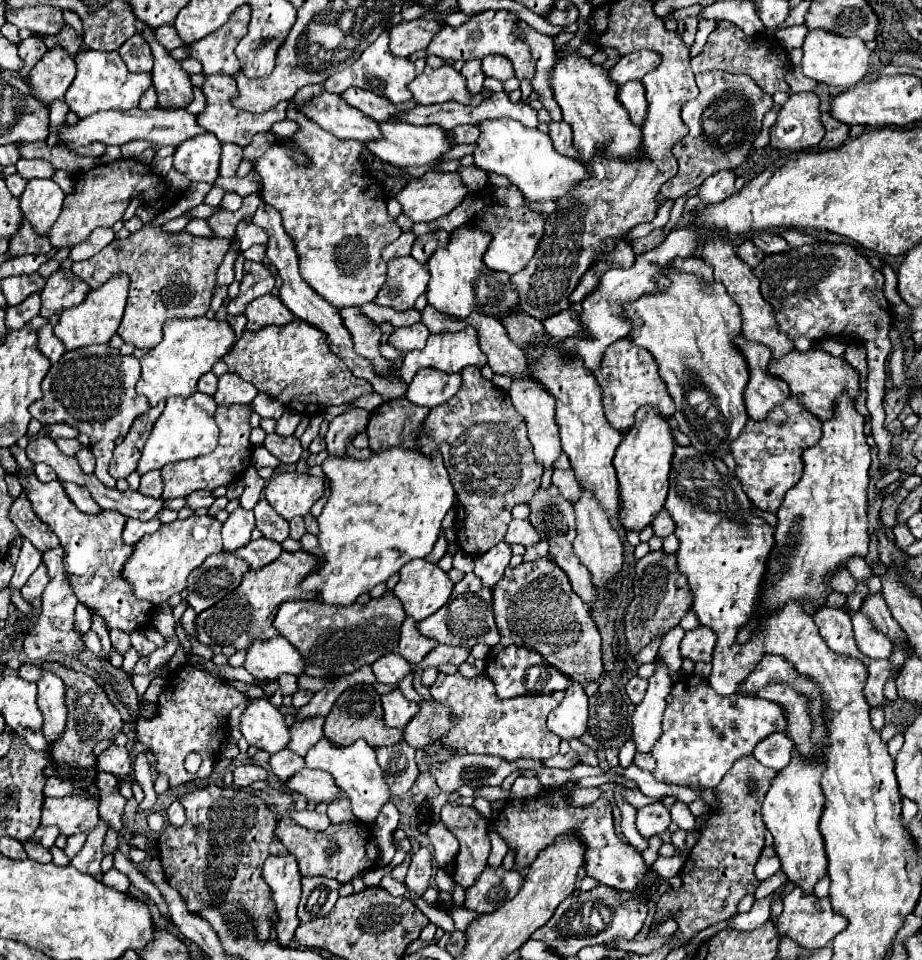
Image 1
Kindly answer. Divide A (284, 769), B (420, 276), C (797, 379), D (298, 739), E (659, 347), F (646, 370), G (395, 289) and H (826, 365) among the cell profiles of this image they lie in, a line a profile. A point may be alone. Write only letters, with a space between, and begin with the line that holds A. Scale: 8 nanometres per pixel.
A
B G
C H
D
E
F

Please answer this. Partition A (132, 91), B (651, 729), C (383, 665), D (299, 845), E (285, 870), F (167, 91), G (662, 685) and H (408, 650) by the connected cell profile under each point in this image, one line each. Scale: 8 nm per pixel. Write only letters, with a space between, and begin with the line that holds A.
A
B G
C
D
E
F
H

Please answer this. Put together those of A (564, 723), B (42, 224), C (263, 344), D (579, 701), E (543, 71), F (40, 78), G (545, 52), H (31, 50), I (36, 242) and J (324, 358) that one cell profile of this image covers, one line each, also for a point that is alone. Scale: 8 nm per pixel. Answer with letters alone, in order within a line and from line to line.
A D
B
C J
E G
F
H
I

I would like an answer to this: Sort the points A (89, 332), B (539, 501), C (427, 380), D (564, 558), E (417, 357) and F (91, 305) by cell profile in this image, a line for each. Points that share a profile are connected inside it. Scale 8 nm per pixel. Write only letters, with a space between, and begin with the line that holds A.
A F
B D
C
E

